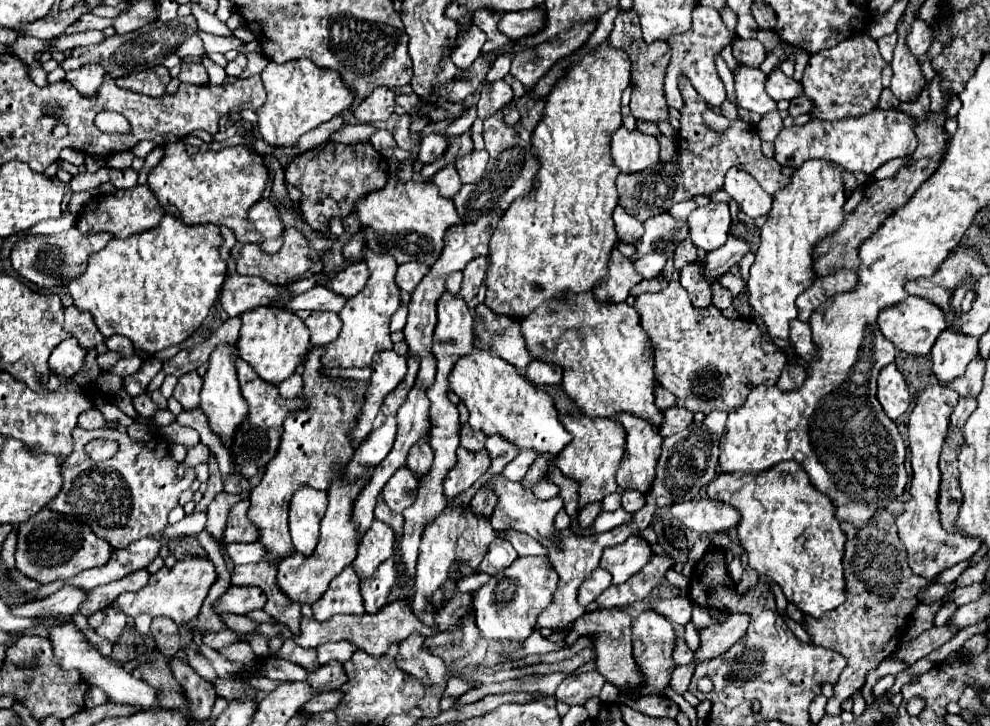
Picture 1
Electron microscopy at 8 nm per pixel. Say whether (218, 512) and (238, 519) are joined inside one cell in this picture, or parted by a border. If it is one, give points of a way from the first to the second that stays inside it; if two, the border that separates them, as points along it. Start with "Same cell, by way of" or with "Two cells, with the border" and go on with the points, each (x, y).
Two cells, with the border (227, 544), (223, 538), (223, 530), (225, 530), (227, 525), (228, 515), (230, 514), (230, 509), (242, 499)

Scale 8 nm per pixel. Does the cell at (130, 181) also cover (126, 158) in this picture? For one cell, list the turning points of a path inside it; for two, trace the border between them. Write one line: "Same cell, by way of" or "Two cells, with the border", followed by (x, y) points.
Two cells, with the border (109, 168), (118, 168), (121, 170), (124, 170), (125, 168), (131, 168)

